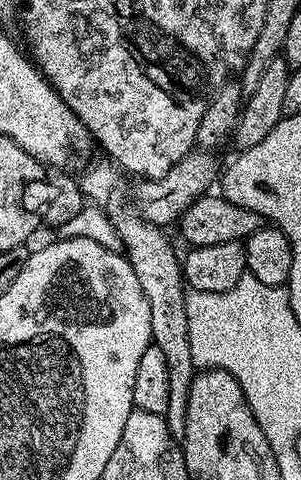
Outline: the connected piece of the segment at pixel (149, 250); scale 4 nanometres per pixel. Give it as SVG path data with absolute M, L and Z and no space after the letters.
M105 162L92 164L83 175L80 175L80 186L83 196L91 204L101 207L111 226L116 229L122 242L121 250L132 265L136 281L140 281L140 289L144 289L152 321L150 337L153 346L164 352L168 365L168 409L165 421L170 426L170 432L175 437L181 437L188 409L188 393L196 368L192 361L192 345L188 345L188 315L180 255L174 252L169 237L162 232L165 230L157 223L149 223L141 210L135 206L132 191L126 188L126 177L123 172L113 162Z

